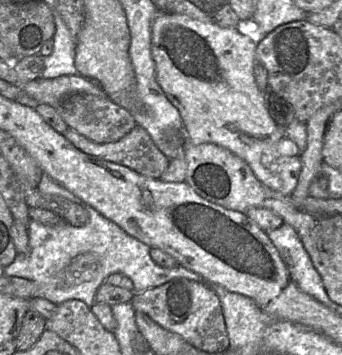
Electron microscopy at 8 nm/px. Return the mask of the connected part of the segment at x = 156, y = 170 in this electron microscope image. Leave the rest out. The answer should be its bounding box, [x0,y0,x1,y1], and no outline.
[64,125,170,179]

